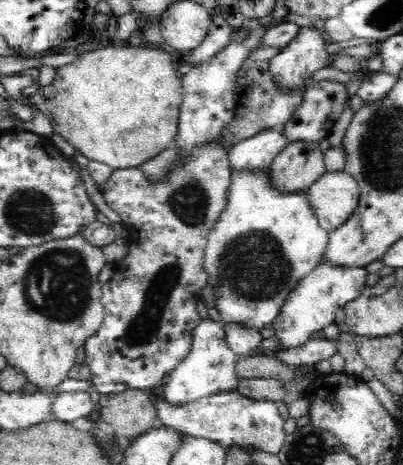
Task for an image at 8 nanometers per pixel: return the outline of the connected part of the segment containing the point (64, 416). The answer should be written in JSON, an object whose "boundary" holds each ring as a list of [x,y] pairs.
{"boundary":[[[86,391],[60,392],[55,394],[52,413],[58,421],[72,423],[80,417],[88,417],[94,405]]]}

